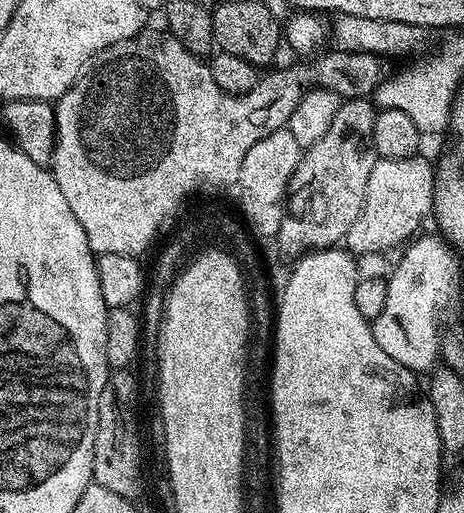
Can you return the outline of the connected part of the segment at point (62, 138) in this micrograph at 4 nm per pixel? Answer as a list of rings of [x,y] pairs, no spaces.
[[[162,31],[162,33],[149,32],[136,33],[131,39],[115,43],[97,54],[96,63],[90,64],[77,78],[76,83],[62,97],[58,97],[55,102],[55,132],[51,142],[51,172],[55,183],[59,183],[59,191],[63,191],[63,199],[67,199],[67,207],[71,207],[71,211],[75,211],[75,219],[79,219],[79,223],[83,227],[83,231],[87,235],[87,243],[97,255],[103,253],[127,255],[128,257],[141,255],[141,252],[156,239],[161,224],[184,203],[185,197],[192,198],[202,186],[217,191],[219,187],[221,189],[226,187],[228,183],[234,182],[234,177],[237,177],[237,171],[240,169],[242,160],[246,158],[247,151],[251,151],[251,147],[255,147],[255,143],[259,143],[259,139],[267,139],[267,135],[271,135],[271,131],[279,131],[288,126],[291,111],[295,111],[295,107],[301,101],[301,94],[303,87],[305,87],[301,85],[307,84],[308,81],[318,81],[321,84],[318,86],[322,90],[336,93],[342,99],[350,97],[369,99],[376,94],[381,82],[387,76],[385,65],[381,62],[384,60],[378,54],[367,51],[351,51],[349,53],[345,49],[333,47],[330,48],[330,53],[322,52],[320,54],[322,57],[310,69],[305,69],[302,73],[297,69],[274,68],[269,71],[274,71],[274,73],[269,73],[266,77],[265,74],[258,76],[255,87],[251,87],[251,91],[225,93],[219,87],[219,83],[215,83],[215,75],[211,75],[208,64],[198,54],[187,51],[187,47],[183,47],[183,43],[179,43],[179,39],[175,39],[172,33],[168,31]]]

